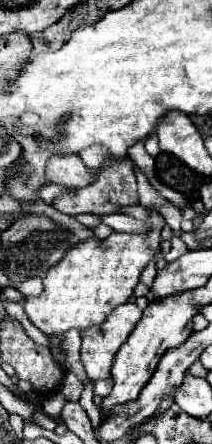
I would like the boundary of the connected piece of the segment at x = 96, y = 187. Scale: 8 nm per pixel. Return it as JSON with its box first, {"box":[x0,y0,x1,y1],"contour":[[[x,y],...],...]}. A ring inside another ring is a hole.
{"box":[53,148,139,216],"contour":[[[85,148],[81,152],[81,160],[89,166],[89,168],[101,168],[97,180],[85,188],[77,188],[71,194],[59,196],[55,198],[53,206],[69,216],[77,216],[83,212],[91,212],[91,214],[113,214],[117,210],[121,210],[123,206],[137,206],[139,204],[139,194],[137,194],[137,182],[135,182],[135,174],[133,174],[133,166],[129,160],[121,160],[119,164],[103,164],[103,160],[99,160],[99,156],[103,156],[103,148]]]}

